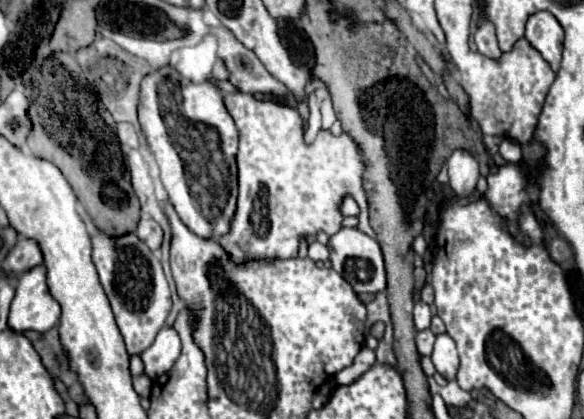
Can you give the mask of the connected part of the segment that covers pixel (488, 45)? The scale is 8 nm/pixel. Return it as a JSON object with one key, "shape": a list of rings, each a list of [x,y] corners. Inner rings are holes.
{"shape":[[[484,22],[476,34],[474,34],[474,42],[478,46],[478,52],[484,54],[486,58],[494,58],[498,60],[498,56],[502,56],[502,50],[498,48],[498,40],[494,34],[494,26],[490,22]]]}

